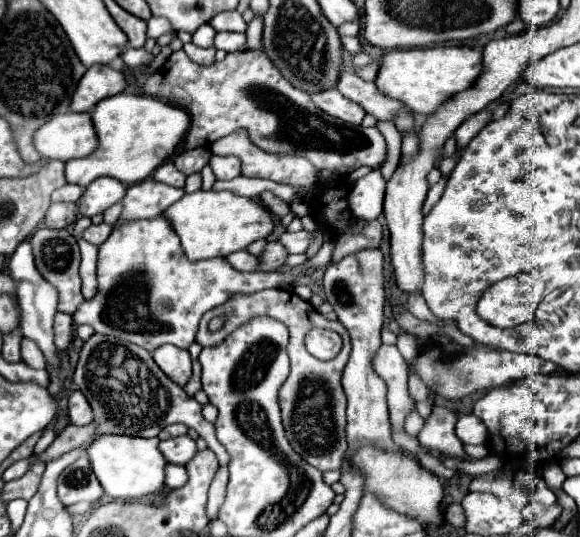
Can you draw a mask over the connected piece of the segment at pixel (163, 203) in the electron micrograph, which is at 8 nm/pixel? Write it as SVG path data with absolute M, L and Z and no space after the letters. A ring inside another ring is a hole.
M146 178L144 182L128 188L126 198L122 202L124 210L118 218L118 222L114 224L114 228L122 226L126 222L132 222L132 220L156 218L182 196L184 196L184 190L158 182L154 178Z

